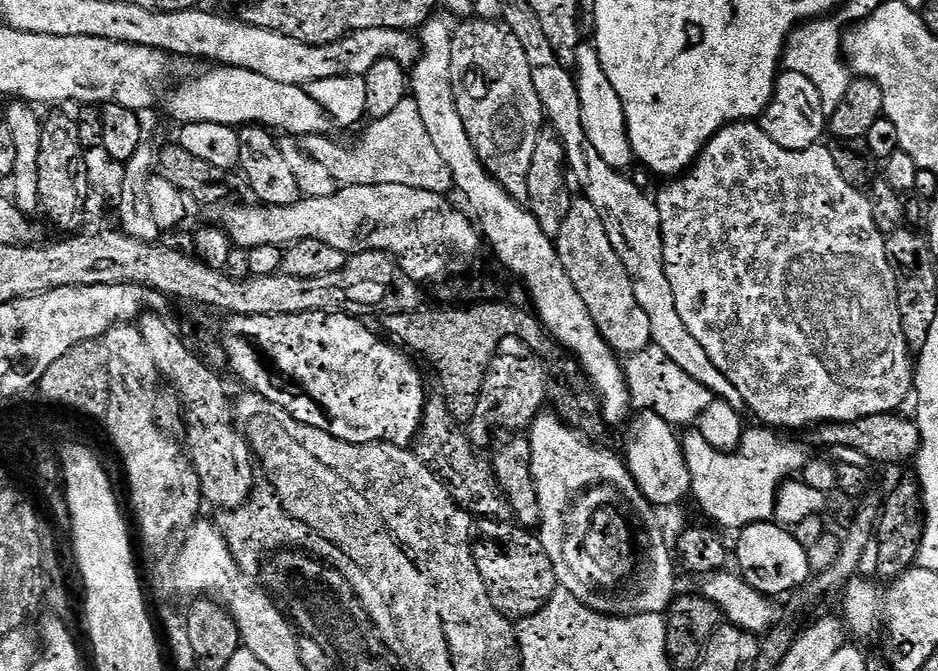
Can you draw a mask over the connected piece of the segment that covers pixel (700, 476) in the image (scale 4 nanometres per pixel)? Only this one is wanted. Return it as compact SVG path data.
M767 426L749 427L744 442L735 452L719 452L698 430L683 437L684 457L692 478L691 495L705 514L721 529L743 530L752 524L771 521L776 515L776 496L789 478L803 473L810 454L800 444L783 440Z

